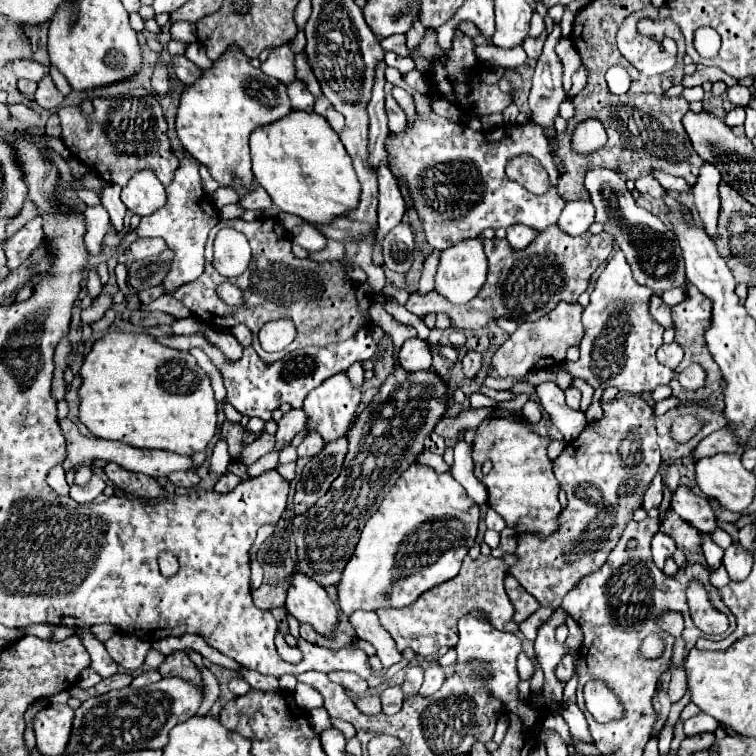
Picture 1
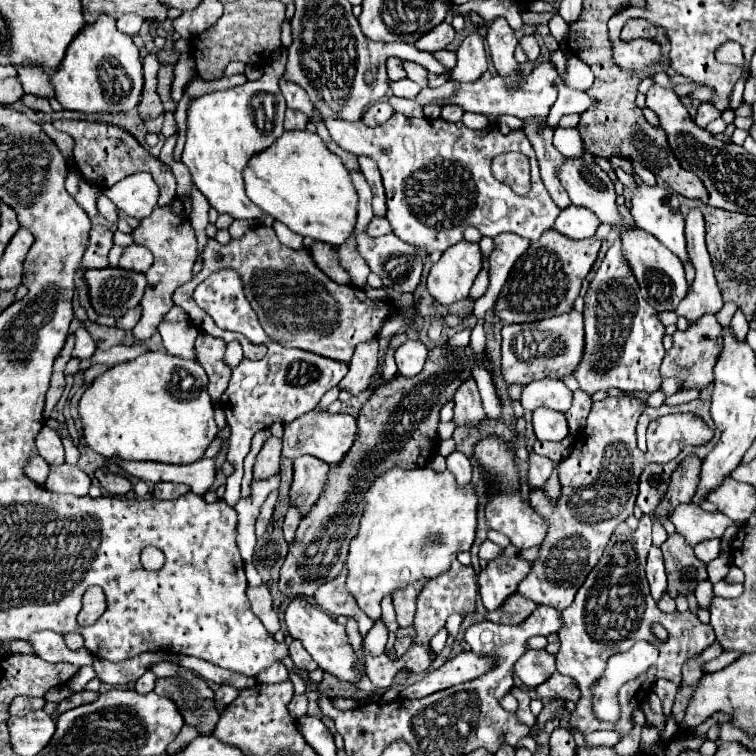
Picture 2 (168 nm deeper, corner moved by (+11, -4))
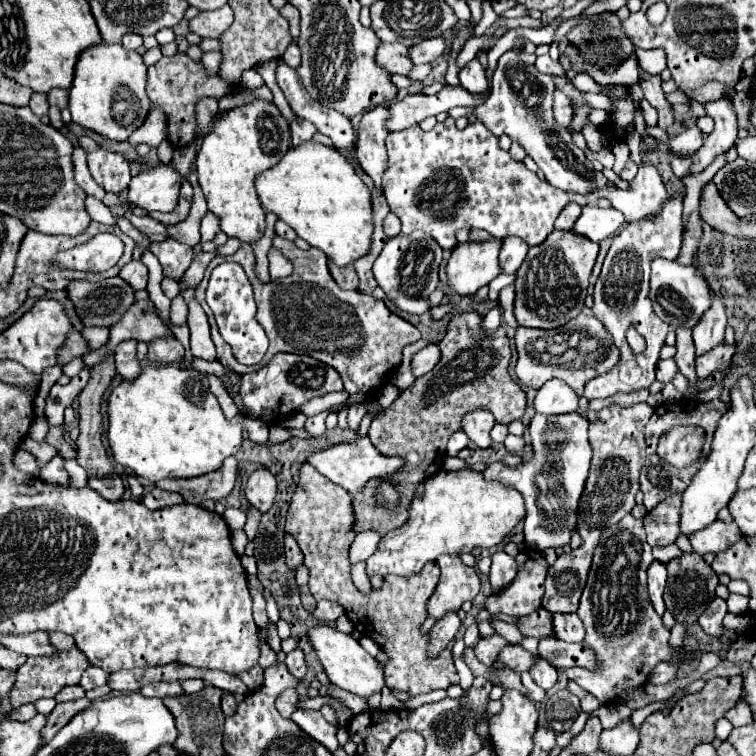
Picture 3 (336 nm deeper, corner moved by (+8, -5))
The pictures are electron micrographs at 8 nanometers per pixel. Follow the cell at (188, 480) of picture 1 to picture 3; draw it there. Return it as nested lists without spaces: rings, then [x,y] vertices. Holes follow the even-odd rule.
[[[150,489],[144,497],[142,503],[148,509],[164,509],[164,507],[172,507],[182,503],[182,497],[178,493],[168,493],[168,491],[160,491],[160,489]]]

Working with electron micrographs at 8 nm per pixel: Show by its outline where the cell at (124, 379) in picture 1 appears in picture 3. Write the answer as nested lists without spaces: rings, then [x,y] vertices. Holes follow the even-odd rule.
[[[148,365],[134,381],[122,381],[110,395],[108,403],[108,441],[114,453],[114,459],[128,467],[138,477],[156,483],[160,479],[190,479],[200,477],[210,471],[220,469],[226,457],[234,455],[242,447],[242,427],[252,427],[252,419],[238,415],[238,421],[228,421],[208,389],[208,377],[200,371],[180,369],[176,365]]]

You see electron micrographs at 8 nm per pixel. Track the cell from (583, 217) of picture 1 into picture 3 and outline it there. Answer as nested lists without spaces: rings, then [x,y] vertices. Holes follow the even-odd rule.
[[[588,205],[582,209],[580,219],[574,223],[576,233],[588,237],[590,241],[604,241],[612,233],[616,233],[626,223],[626,217],[616,209],[600,209],[596,205]]]

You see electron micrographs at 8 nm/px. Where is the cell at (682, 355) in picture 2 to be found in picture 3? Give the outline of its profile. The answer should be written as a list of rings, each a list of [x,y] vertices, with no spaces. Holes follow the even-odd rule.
[[[718,345],[716,349],[712,349],[710,353],[702,355],[700,359],[696,359],[696,373],[700,379],[710,377],[712,373],[720,371],[720,373],[728,373],[730,371],[730,359],[734,355],[734,345]]]

